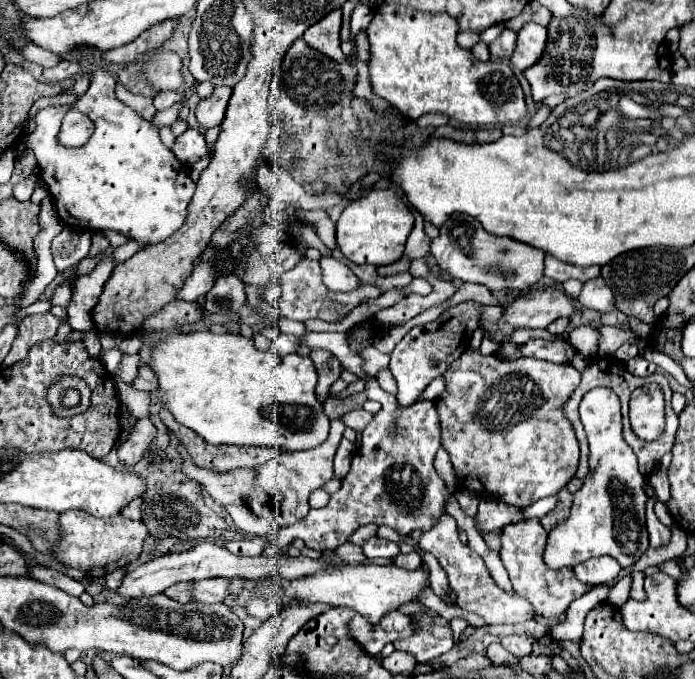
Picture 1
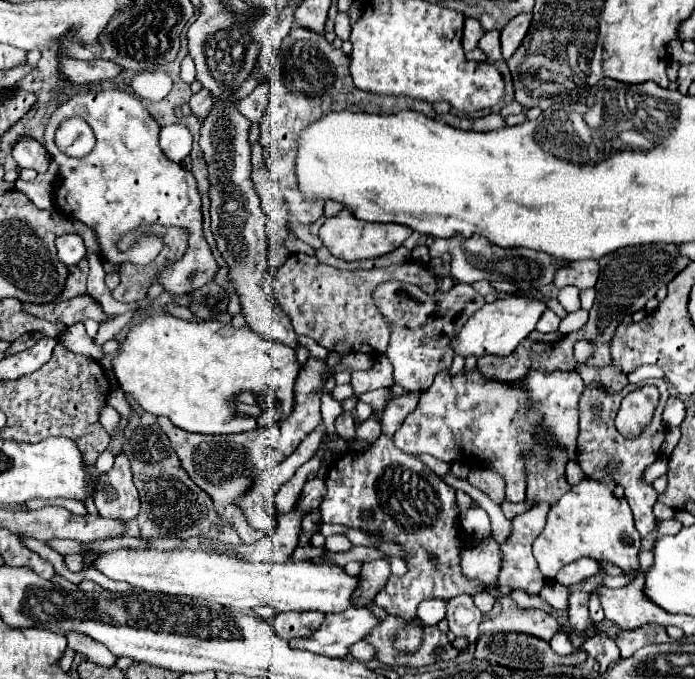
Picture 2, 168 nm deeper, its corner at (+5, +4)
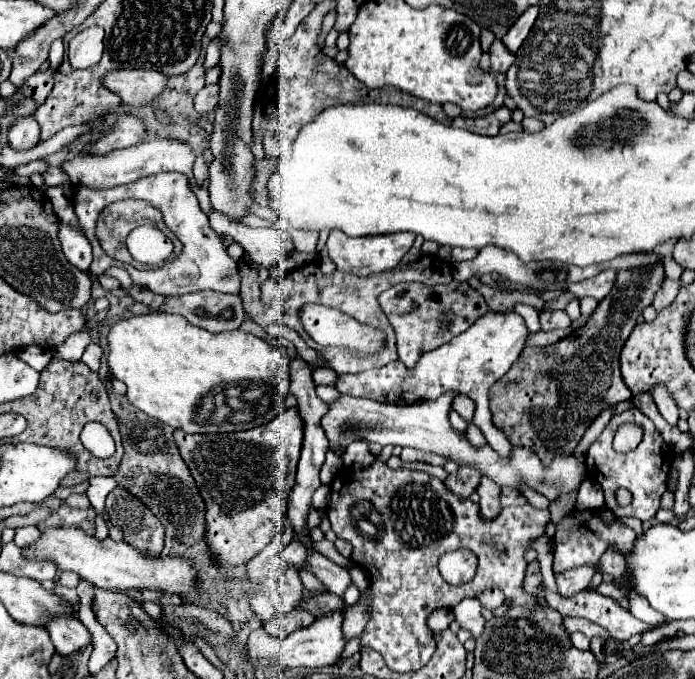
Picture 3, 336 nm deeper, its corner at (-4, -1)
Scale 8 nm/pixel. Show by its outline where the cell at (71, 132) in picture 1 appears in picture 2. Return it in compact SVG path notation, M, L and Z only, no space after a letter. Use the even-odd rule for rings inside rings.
M69 118L65 120L59 130L57 130L57 146L61 152L65 152L67 156L85 156L93 150L95 146L95 138L93 138L93 130L89 130L87 122L81 118Z

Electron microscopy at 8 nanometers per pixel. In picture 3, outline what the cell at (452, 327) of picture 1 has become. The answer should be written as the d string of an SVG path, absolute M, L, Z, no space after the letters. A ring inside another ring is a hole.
M458 281L434 287L422 283L398 283L386 289L378 303L396 331L398 359L406 365L406 369L414 369L426 351L448 343L454 335L466 331L480 315L490 311L484 297L476 289Z

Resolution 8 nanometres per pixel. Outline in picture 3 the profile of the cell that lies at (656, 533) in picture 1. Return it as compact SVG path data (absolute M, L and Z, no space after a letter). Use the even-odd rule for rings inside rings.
M632 407L628 411L622 411L618 415L612 417L612 421L606 425L604 433L598 437L598 441L588 449L586 453L586 469L588 475L604 489L604 497L606 497L606 507L616 511L616 515L622 517L636 517L640 521L652 521L656 511L660 509L660 497L664 495L664 491L668 489L668 473L670 473L670 445L662 439L660 431L654 427L654 423L638 409ZM624 423L636 423L644 429L642 441L636 449L628 451L628 453L616 453L612 447L612 439L616 435L616 431L620 429L620 425ZM618 487L624 487L632 493L632 503L628 507L618 507L614 493Z

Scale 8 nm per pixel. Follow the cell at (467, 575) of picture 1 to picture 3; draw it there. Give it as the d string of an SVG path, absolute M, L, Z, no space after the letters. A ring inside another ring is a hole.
M492 589L492 591L484 591L480 597L480 603L482 603L482 607L486 607L486 609L496 609L496 607L500 607L502 603L504 603L504 595L502 595L502 591L498 591L498 589Z

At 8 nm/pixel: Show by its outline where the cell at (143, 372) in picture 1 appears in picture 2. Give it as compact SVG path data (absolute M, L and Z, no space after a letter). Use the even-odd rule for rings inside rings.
M119 454L113 468L97 478L93 500L99 514L105 518L123 522L137 518L141 502L137 488L131 482L131 468L125 454Z

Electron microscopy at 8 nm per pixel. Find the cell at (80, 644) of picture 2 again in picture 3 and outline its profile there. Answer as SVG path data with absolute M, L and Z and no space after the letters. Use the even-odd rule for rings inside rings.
M52 617L46 629L60 655L70 655L92 645L90 631L76 617Z

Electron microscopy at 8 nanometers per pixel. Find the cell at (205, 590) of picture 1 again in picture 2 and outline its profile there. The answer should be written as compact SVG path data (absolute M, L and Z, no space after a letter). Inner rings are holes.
M119 548L113 552L99 554L97 562L93 562L93 568L111 580L127 582L147 592L203 598L207 602L215 602L237 610L267 604L279 612L289 610L317 610L323 614L343 612L345 608L353 606L351 598L357 588L357 578L347 576L345 570L335 564L315 562L251 564L203 550L161 552L153 548Z

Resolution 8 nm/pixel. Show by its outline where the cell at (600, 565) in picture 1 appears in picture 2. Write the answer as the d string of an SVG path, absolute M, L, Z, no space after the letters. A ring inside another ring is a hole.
M579 558L577 562L571 562L569 566L563 566L563 568L557 572L555 580L557 580L561 586L569 588L569 586L573 586L573 584L579 584L583 578L595 576L597 572L599 572L599 562L597 562L597 560L593 560L593 558Z

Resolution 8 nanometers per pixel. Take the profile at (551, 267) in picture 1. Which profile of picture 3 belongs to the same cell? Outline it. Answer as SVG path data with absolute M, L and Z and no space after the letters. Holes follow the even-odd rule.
M606 269L602 271L600 275L596 277L590 277L590 279L584 279L584 281L578 281L578 283L570 283L568 285L568 291L582 299L582 297L594 297L594 299L604 299L604 295L612 289L614 285L614 279L616 279L616 271L614 269Z

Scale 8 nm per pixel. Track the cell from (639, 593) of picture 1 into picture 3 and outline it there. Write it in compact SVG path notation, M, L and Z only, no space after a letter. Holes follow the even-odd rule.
M608 551L600 559L598 571L606 573L606 575L612 575L618 581L622 577L622 573L624 573L624 559L622 559L622 555L618 555L618 551Z

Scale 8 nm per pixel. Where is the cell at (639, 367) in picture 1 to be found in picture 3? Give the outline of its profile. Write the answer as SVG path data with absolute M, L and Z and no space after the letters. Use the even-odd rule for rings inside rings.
M656 383L656 385L652 385L650 395L652 395L654 403L658 405L658 411L662 413L662 417L670 425L676 425L676 421L678 421L678 407L676 407L676 401L674 401L672 393L668 391L668 387L664 383Z

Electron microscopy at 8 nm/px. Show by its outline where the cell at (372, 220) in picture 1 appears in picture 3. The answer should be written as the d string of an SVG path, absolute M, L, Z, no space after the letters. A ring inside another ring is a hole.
M334 229L326 241L326 249L338 271L354 275L372 275L394 269L400 259L410 251L416 235L414 233L394 233L394 235L372 235L372 237L348 237L346 233Z

